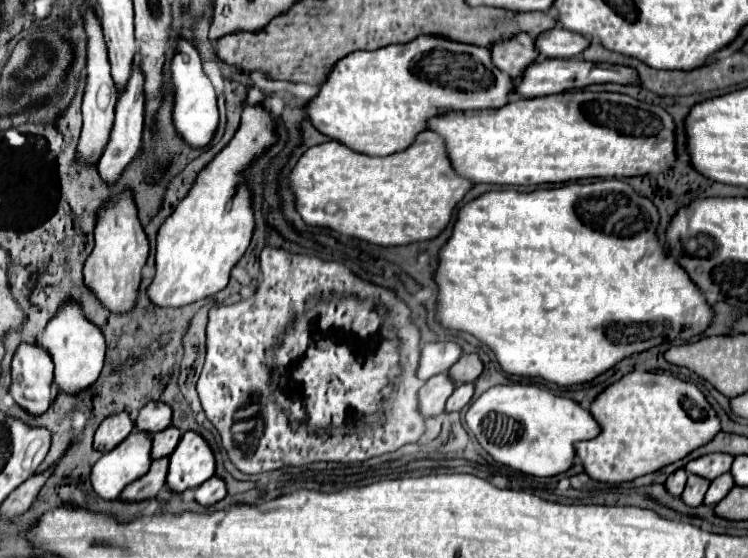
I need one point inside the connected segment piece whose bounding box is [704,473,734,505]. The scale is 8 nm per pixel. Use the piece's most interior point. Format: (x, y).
(719, 487)

